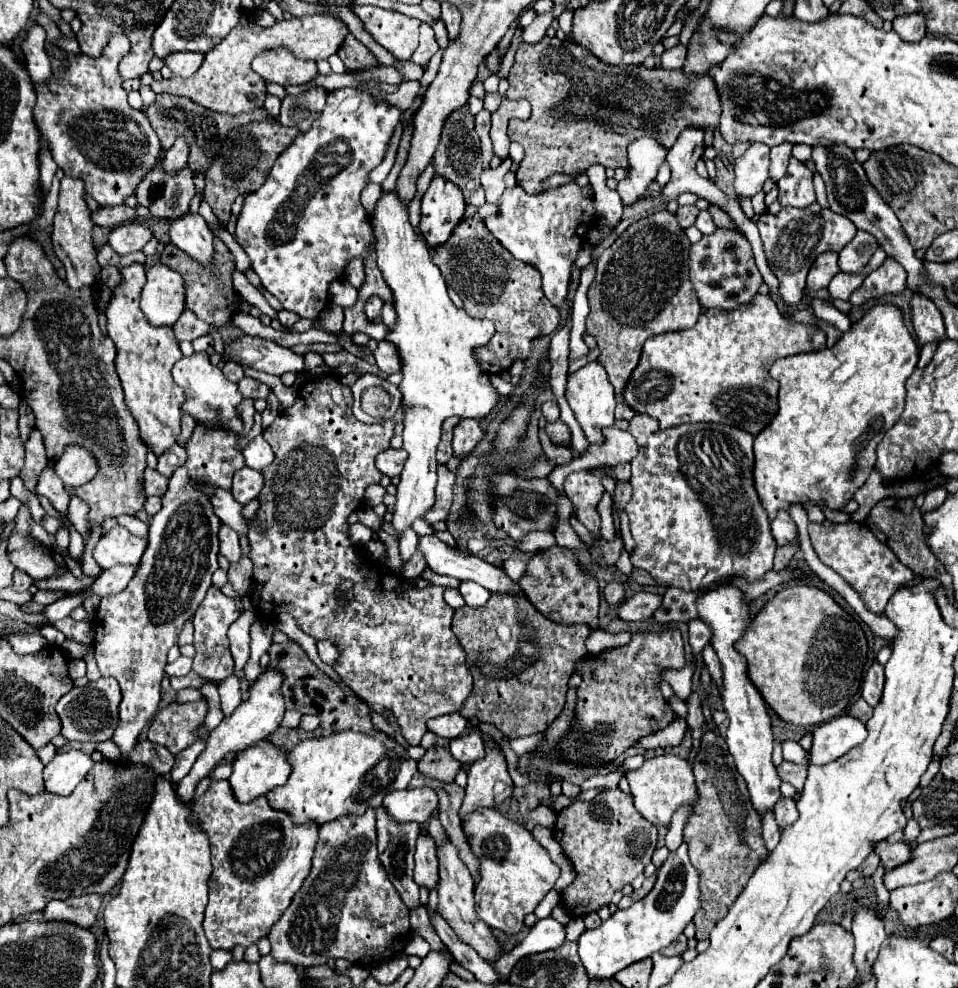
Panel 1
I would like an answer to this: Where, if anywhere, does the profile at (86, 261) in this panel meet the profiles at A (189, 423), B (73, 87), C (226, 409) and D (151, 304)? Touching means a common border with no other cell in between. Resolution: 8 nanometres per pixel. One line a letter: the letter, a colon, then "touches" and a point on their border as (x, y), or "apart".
A: apart
B: touches (79, 179)
C: apart
D: apart

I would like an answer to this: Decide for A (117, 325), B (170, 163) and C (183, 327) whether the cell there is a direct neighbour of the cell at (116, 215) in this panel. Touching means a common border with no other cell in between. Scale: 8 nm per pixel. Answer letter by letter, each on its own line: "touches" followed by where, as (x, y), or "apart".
A: apart
B: apart
C: apart

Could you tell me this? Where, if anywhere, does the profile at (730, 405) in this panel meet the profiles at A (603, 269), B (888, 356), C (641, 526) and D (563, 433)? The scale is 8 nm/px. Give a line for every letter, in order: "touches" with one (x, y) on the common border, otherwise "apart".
A: touches (652, 337)
B: touches (778, 381)
C: touches (695, 422)
D: apart

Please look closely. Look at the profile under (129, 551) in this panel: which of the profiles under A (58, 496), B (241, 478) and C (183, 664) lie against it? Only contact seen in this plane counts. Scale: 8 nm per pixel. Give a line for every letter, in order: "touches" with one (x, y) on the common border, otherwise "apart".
A: apart
B: apart
C: apart

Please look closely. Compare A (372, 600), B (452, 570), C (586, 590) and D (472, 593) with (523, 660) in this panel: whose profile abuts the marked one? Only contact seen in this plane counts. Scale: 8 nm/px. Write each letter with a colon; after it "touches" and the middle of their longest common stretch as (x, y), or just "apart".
A: touches (466, 659)
B: touches (505, 593)
C: touches (550, 619)
D: touches (481, 606)

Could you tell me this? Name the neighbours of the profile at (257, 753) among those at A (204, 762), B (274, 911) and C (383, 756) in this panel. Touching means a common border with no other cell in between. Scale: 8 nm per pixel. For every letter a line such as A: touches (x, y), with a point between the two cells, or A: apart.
A: touches (252, 747)
B: touches (238, 798)
C: touches (287, 776)

